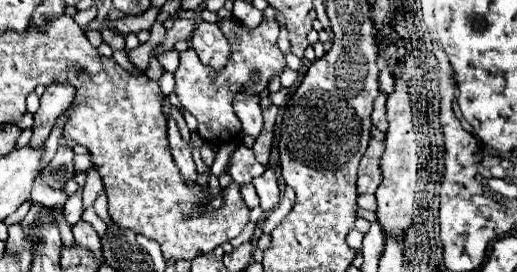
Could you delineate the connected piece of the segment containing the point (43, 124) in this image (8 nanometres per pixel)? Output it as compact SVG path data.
M49 85L41 97L41 107L35 113L33 121L33 137L29 147L41 147L49 137L57 117L69 107L73 101L73 87L69 85Z

